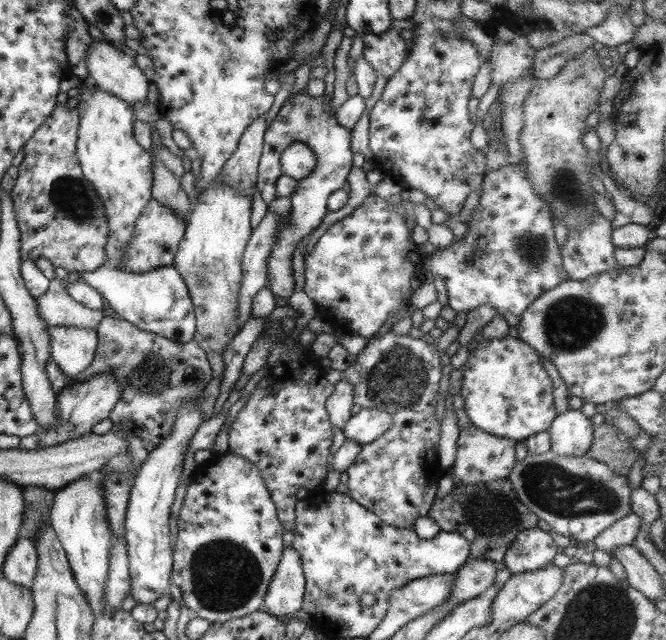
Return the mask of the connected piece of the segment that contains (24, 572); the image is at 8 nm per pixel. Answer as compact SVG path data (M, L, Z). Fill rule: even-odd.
M17 537L7 553L2 566L2 576L15 586L31 588L37 566L34 543L24 537Z

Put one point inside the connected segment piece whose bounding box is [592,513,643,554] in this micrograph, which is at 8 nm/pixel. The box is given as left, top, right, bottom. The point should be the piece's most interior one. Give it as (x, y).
(623, 532)

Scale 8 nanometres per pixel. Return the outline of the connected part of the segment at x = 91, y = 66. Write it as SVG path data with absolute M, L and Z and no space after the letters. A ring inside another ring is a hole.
M95 39L89 42L87 50L84 58L87 78L93 82L96 88L116 96L119 100L129 103L130 106L139 100L145 99L147 86L151 81L147 80L145 75L141 73L133 57L125 55L116 45Z

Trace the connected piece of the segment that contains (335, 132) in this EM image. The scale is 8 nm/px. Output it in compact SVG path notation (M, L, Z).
M303 90L301 93L291 96L291 99L282 105L263 135L263 148L256 171L256 186L261 200L266 205L277 197L275 182L281 176L280 155L282 150L285 150L289 144L299 141L311 149L315 158L315 168L311 175L297 181L295 191L291 194L289 219L281 221L279 218L279 227L275 229L276 241L272 244L272 251L268 256L267 288L279 303L286 303L294 289L291 254L295 244L319 226L325 214L328 213L326 200L331 193L342 188L347 174L352 168L353 153L350 150L350 131L337 124L334 115L327 111L327 105L328 103L325 104L325 101L321 101L321 96L311 97Z

